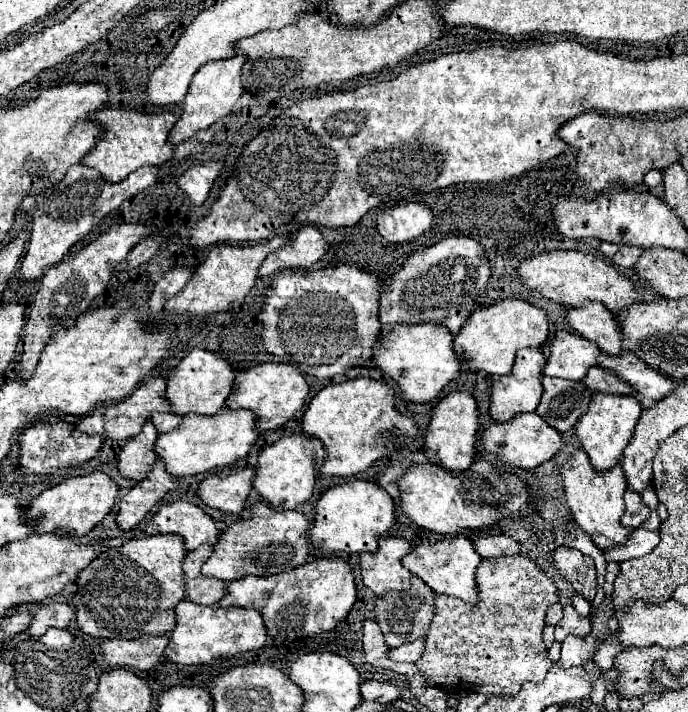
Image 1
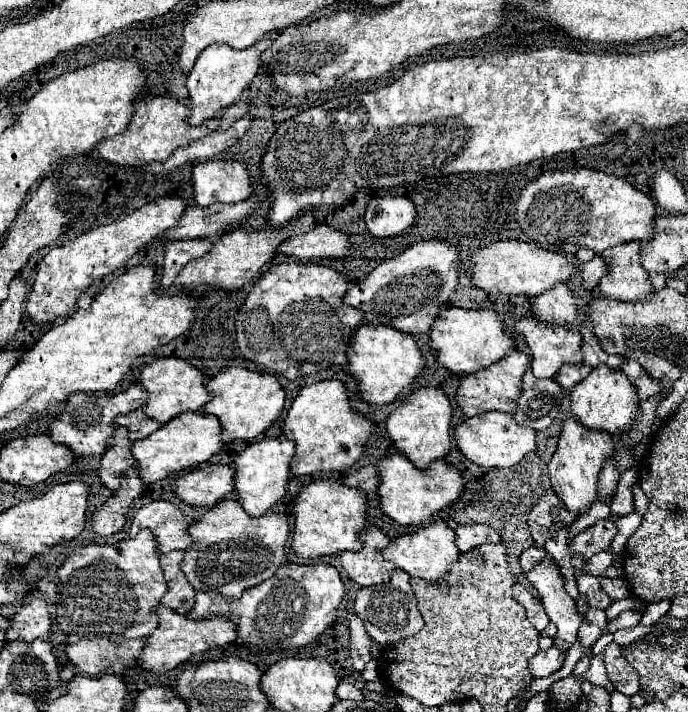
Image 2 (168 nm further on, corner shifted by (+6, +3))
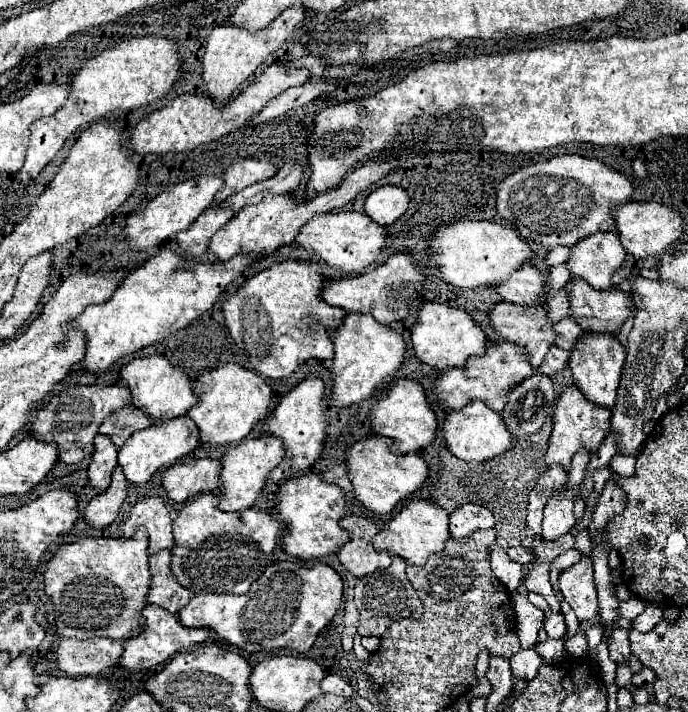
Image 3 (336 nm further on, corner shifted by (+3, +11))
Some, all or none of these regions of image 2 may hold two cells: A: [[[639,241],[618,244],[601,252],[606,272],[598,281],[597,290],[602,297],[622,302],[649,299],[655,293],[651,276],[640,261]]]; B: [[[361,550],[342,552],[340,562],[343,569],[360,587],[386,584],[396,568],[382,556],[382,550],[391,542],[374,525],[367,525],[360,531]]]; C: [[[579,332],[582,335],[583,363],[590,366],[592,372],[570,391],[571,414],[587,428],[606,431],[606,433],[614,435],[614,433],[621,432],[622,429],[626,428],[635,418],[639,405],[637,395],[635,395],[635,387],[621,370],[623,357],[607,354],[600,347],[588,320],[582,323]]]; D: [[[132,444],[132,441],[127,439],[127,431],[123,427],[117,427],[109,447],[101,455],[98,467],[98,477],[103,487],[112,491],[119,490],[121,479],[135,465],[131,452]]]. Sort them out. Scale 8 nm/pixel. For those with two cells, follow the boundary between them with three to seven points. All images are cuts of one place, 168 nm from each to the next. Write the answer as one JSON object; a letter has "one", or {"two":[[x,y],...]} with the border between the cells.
{"A":"one","B":"one","C":{"two":[[592,369],[600,363],[605,363],[609,367],[620,370]]},"D":"one"}

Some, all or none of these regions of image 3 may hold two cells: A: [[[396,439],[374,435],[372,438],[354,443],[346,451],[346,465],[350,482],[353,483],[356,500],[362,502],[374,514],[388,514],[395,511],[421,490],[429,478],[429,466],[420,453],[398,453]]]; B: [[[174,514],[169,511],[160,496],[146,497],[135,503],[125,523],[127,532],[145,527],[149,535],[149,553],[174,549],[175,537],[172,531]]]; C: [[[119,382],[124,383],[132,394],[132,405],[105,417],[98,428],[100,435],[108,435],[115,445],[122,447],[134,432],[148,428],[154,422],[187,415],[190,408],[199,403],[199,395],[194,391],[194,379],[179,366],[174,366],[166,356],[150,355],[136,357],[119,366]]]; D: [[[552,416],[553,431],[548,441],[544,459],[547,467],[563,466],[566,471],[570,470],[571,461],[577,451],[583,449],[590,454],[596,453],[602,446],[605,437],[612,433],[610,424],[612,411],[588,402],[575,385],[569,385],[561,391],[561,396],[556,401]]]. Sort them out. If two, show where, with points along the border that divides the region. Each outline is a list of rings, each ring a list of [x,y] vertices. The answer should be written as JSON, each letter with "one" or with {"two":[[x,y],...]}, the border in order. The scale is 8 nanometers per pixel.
{"A":"one","B":"one","C":{"two":[[131,405],[141,409],[154,421]]},"D":"one"}

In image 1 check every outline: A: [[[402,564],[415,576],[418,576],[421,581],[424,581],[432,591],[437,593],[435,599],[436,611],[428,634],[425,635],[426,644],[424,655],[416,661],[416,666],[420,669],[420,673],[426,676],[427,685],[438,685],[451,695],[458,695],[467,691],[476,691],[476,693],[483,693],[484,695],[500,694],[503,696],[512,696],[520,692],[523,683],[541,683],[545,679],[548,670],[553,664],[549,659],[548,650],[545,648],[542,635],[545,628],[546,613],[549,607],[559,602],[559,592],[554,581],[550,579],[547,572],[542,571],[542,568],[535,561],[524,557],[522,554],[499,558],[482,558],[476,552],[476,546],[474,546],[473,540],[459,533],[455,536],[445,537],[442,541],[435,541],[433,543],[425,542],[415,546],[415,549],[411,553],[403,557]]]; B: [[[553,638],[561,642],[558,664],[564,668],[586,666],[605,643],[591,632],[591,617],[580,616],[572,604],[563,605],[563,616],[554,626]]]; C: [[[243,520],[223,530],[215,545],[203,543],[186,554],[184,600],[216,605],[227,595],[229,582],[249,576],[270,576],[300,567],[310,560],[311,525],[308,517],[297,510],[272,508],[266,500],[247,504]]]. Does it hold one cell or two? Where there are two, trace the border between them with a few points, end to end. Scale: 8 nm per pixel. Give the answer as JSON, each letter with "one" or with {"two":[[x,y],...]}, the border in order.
{"A":{"two":[[483,558],[475,574],[479,597],[476,602],[472,604],[454,596],[437,594]]},"B":{"two":[[590,632],[585,635],[570,633],[561,642]]},"C":{"two":[[215,545],[213,551],[201,565],[201,571],[205,575],[215,576],[228,582]]}}

